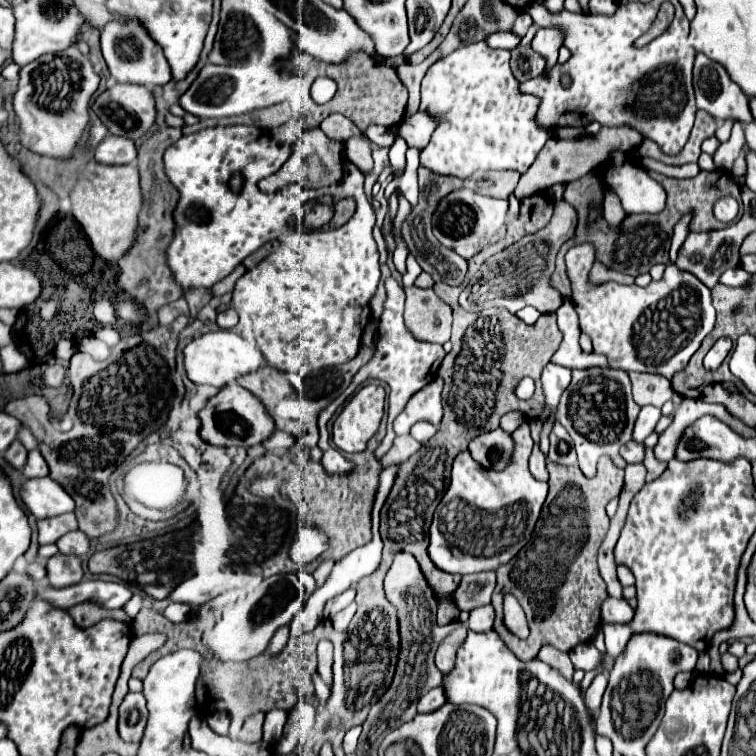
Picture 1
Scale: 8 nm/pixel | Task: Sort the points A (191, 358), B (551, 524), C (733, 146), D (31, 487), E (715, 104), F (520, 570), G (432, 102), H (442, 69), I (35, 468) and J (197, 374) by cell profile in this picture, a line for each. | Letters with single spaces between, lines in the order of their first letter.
A J
B F
C
D
E
G H
I

